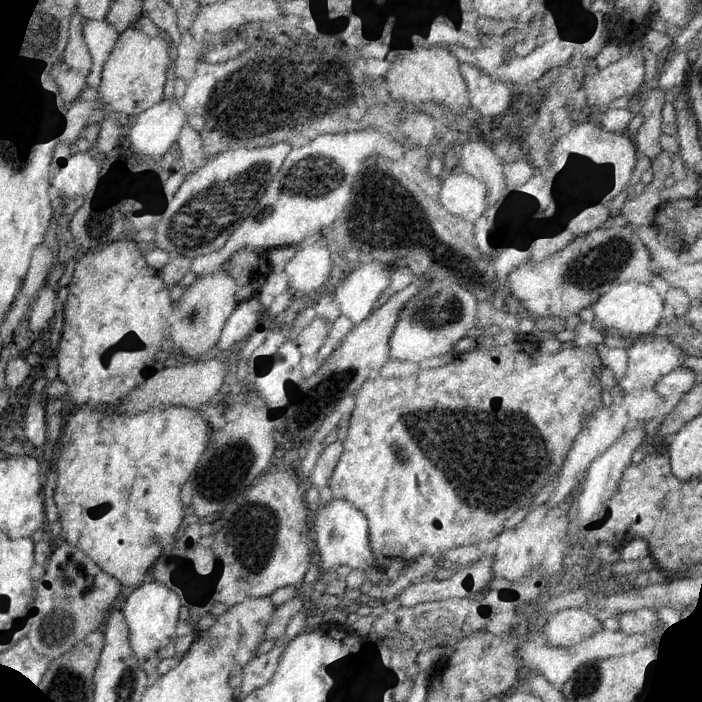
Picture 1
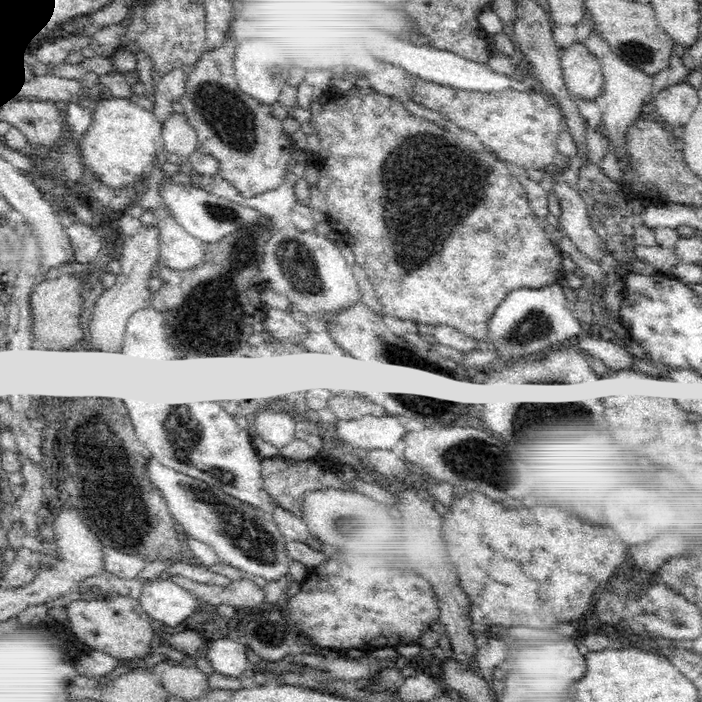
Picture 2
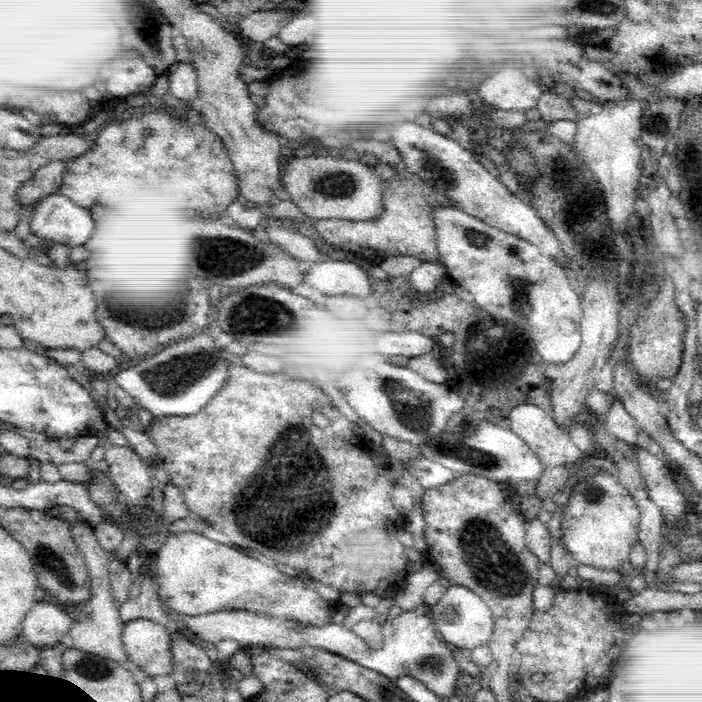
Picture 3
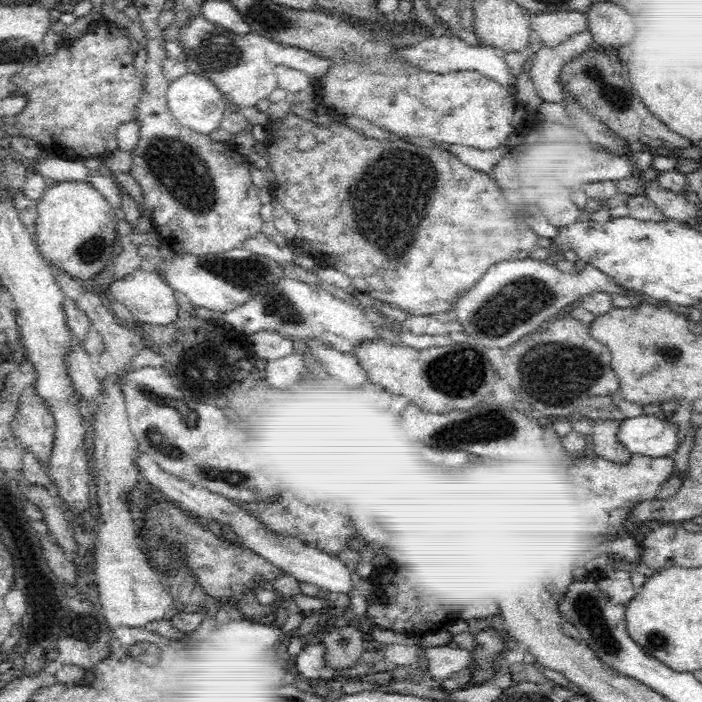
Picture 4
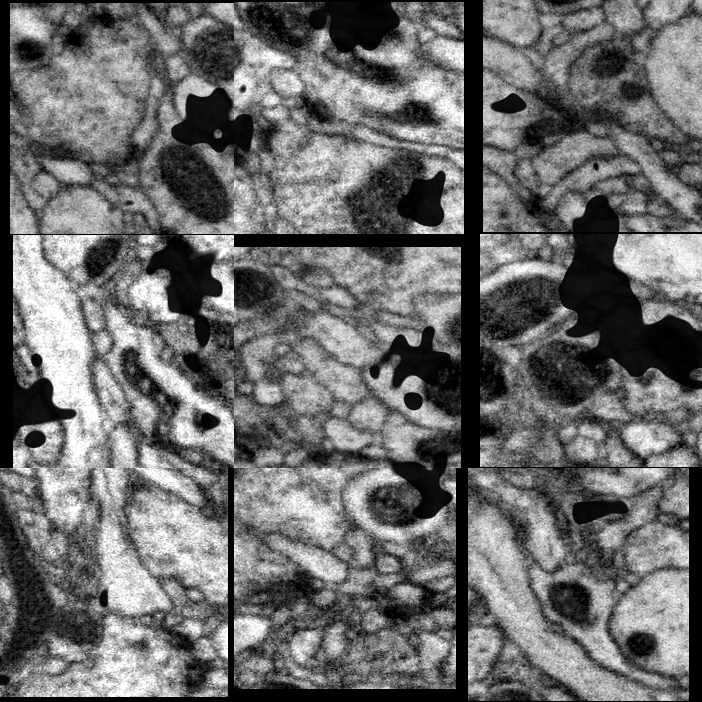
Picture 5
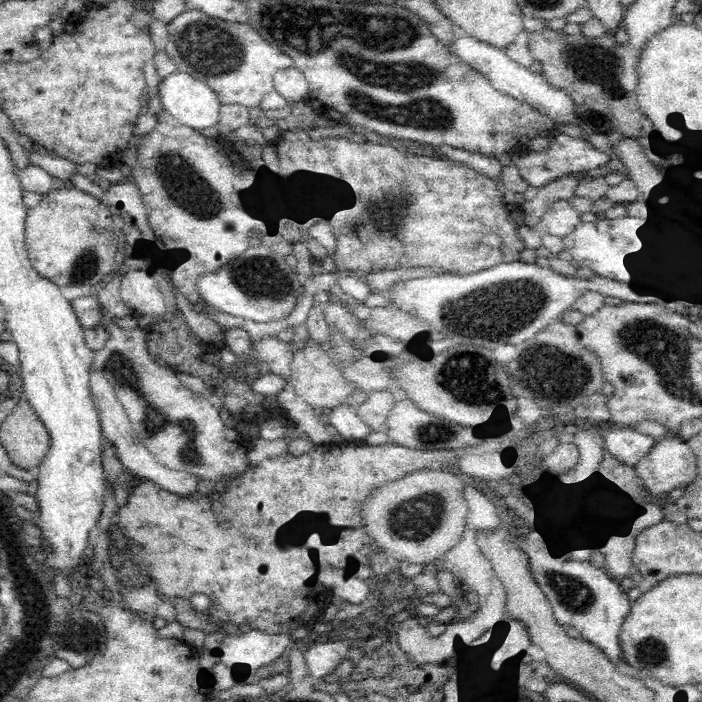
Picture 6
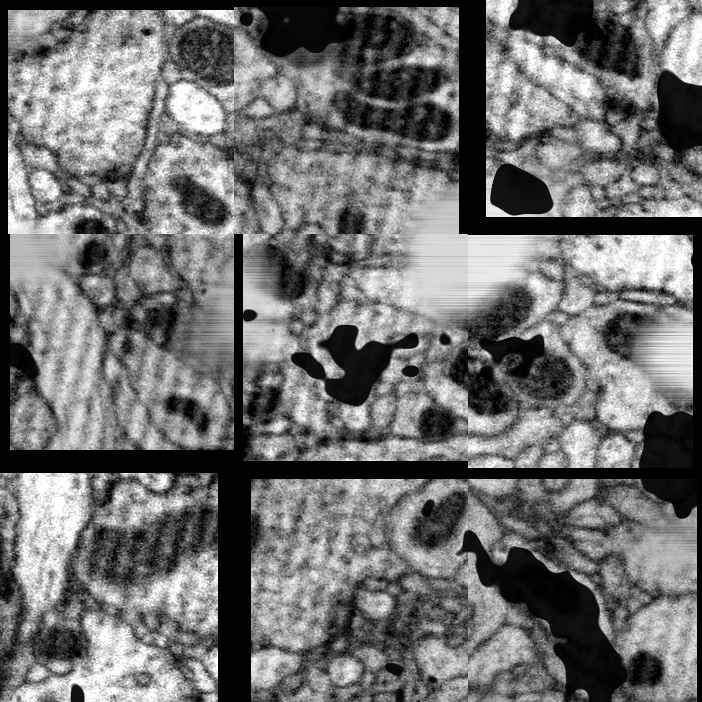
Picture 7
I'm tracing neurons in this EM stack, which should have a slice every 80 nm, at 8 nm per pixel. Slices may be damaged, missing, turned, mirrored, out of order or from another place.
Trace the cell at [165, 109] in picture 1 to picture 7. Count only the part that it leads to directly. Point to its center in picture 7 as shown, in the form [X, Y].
[264, 669]

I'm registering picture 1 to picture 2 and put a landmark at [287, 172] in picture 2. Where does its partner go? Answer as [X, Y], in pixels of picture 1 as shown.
[524, 315]

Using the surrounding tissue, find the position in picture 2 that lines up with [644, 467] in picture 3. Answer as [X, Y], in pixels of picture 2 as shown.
[68, 200]

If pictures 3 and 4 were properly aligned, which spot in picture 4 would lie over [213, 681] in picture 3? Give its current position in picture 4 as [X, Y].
[435, 3]

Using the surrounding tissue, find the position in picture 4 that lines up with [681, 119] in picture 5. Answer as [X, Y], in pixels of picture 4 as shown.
[666, 122]

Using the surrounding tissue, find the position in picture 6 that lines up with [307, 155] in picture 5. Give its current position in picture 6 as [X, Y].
[311, 153]

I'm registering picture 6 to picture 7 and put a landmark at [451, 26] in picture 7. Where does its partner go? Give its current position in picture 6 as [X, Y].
[461, 20]

